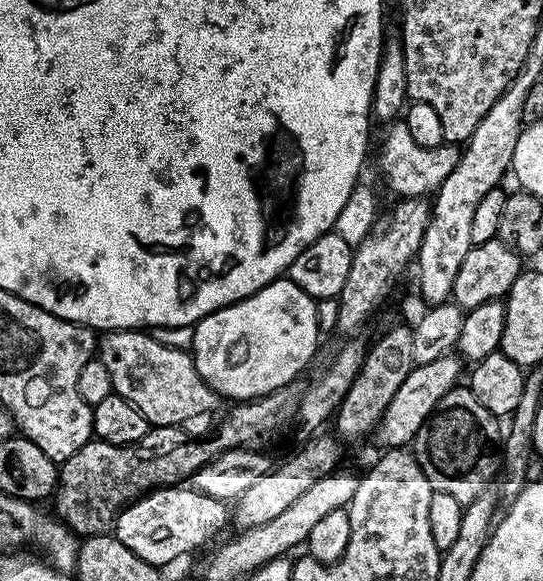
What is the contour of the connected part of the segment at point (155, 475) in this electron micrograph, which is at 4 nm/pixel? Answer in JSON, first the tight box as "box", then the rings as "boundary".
{"box":[53,388,299,538],"boundary":[[[293,388],[278,389],[256,401],[233,406],[234,410],[215,429],[207,431],[195,441],[186,441],[186,429],[177,425],[151,428],[135,445],[113,445],[91,439],[72,459],[61,462],[58,486],[54,489],[53,512],[59,521],[83,538],[106,535],[114,528],[118,513],[131,501],[152,489],[174,487],[193,478],[200,467],[216,459],[229,449],[262,447],[265,441],[274,441],[290,424],[295,424],[299,398]]]}

